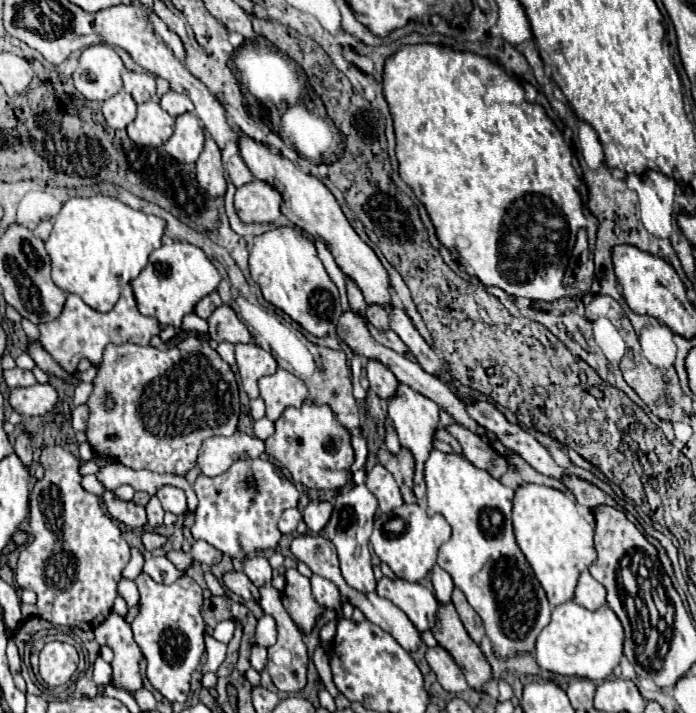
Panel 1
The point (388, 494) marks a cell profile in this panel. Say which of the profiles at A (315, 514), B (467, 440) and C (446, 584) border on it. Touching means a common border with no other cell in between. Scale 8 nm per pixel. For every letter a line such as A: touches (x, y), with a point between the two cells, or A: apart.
A: apart
B: apart
C: apart

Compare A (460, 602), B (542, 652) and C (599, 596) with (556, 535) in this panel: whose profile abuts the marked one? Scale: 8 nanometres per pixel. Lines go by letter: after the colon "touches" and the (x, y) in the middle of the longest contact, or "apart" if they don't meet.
A: apart
B: touches (563, 603)
C: touches (576, 583)

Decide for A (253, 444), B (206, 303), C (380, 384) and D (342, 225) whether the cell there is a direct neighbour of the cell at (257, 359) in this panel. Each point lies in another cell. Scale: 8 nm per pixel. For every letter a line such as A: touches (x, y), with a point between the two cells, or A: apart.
A: apart
B: apart
C: apart
D: apart

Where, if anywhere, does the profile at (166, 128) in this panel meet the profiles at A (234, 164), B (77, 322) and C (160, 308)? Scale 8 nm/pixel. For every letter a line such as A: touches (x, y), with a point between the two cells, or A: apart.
A: apart
B: apart
C: apart

